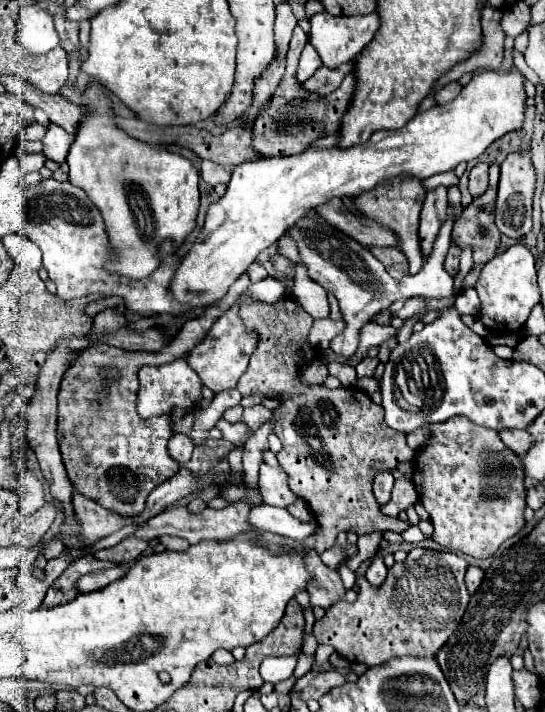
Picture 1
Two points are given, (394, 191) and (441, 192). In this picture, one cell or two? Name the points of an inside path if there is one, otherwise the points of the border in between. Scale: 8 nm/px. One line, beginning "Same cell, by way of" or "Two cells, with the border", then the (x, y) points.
Two cells, with the border (424, 259), (422, 250), (420, 249), (419, 224), (420, 213), (426, 196), (426, 191)

